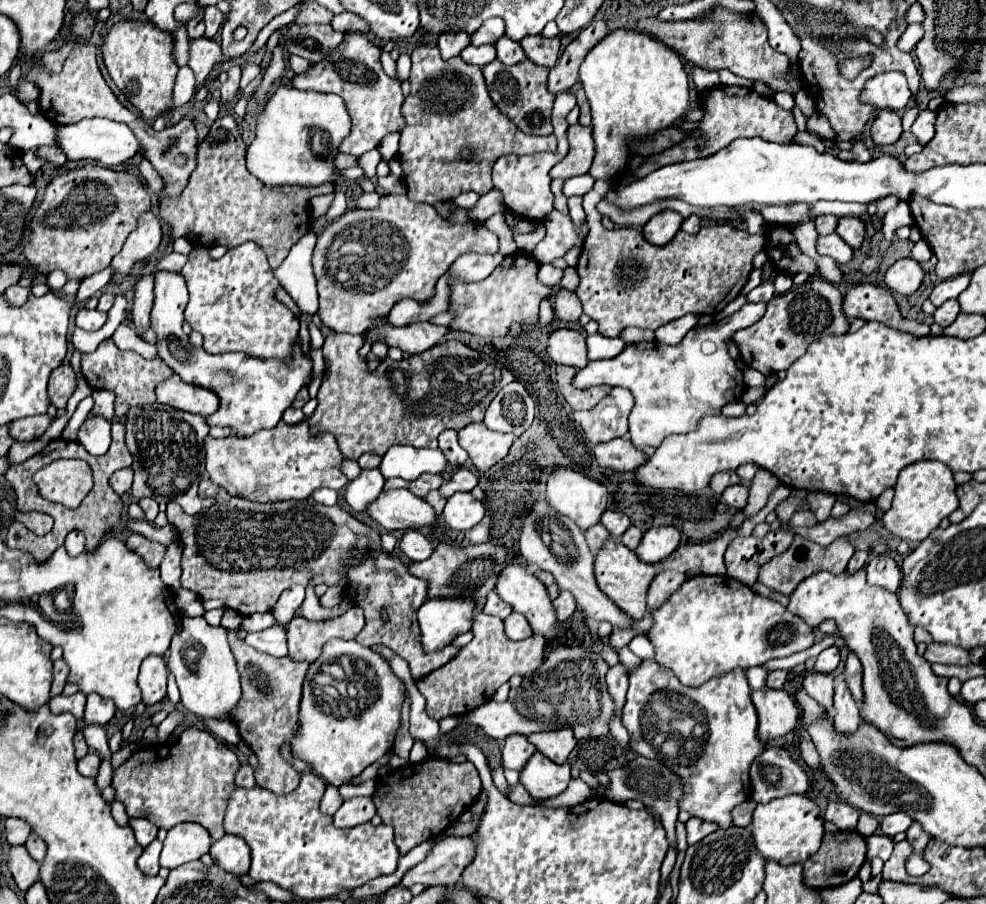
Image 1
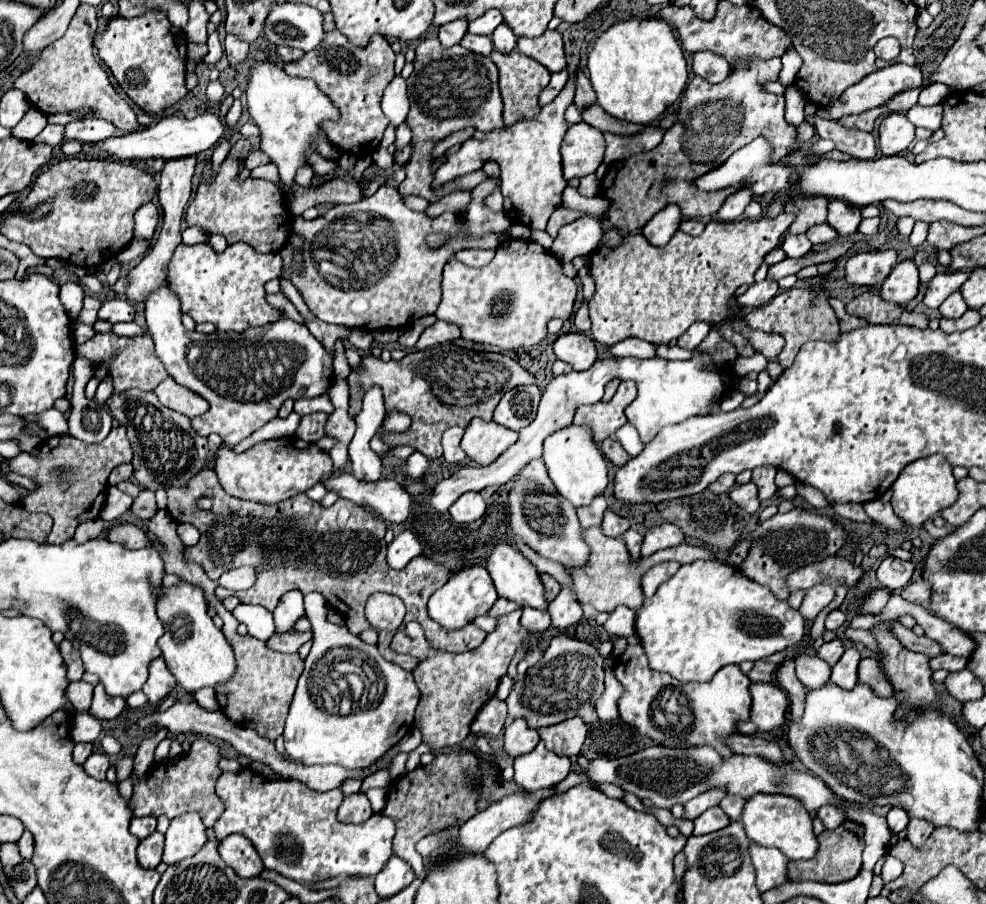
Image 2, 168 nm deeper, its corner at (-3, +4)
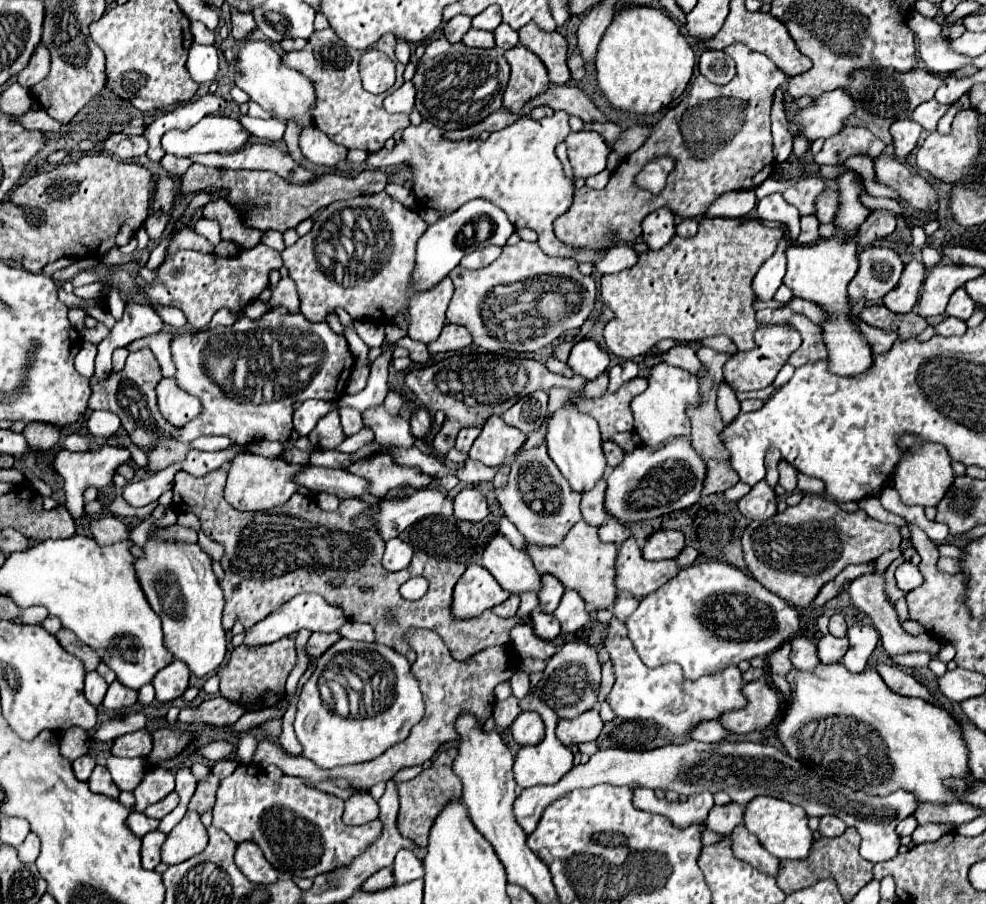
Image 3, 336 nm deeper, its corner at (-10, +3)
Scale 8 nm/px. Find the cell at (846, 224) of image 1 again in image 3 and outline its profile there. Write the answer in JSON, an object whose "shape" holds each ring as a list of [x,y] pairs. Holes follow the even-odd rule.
{"shape":[[[835,165],[835,167],[825,167],[821,169],[821,177],[825,181],[825,189],[823,193],[817,197],[815,201],[815,217],[819,219],[819,223],[831,223],[835,217],[835,209],[837,209],[837,183],[835,183],[835,173],[845,169],[843,165]]]}

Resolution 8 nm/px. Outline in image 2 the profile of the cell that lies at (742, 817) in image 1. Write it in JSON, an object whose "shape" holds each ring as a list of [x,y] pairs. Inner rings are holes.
{"shape":[[[728,794],[722,802],[720,802],[720,808],[724,810],[724,814],[730,818],[730,820],[738,820],[742,816],[742,810],[746,806],[746,798],[740,798],[737,795]]]}

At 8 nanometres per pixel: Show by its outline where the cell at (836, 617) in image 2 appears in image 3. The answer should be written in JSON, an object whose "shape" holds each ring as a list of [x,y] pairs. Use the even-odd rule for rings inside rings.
{"shape":[[[833,615],[829,621],[829,633],[835,637],[845,637],[847,635],[847,623],[843,619],[843,615]]]}

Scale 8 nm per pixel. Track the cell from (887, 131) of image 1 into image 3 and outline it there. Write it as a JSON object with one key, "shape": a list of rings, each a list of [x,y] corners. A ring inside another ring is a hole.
{"shape":[[[903,119],[903,121],[897,121],[895,125],[891,125],[891,135],[895,141],[895,157],[897,159],[907,157],[915,149],[921,131],[923,131],[923,127],[913,119]]]}

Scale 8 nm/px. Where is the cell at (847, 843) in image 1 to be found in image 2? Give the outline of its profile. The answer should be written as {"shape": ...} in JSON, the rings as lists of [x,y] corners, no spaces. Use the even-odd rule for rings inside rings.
{"shape":[[[846,820],[846,824],[840,824],[836,830],[824,830],[820,836],[820,850],[810,860],[798,860],[790,862],[790,878],[800,880],[814,880],[814,882],[844,882],[852,880],[862,866],[862,850],[864,850],[864,828],[858,822]]]}

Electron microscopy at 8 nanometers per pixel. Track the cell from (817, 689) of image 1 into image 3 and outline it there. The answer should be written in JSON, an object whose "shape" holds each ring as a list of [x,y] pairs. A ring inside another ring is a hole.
{"shape":[[[807,637],[791,639],[791,663],[797,667],[785,677],[791,687],[791,697],[781,721],[777,723],[777,737],[791,757],[803,765],[809,765],[819,775],[827,775],[841,785],[861,789],[869,795],[885,795],[893,789],[909,789],[911,793],[917,793],[923,803],[957,801],[955,793],[945,789],[943,777],[969,779],[967,745],[963,741],[961,727],[945,709],[929,705],[923,699],[911,699],[893,693],[873,667],[867,667],[861,673],[851,673],[841,661],[829,665],[819,663],[817,647]]]}

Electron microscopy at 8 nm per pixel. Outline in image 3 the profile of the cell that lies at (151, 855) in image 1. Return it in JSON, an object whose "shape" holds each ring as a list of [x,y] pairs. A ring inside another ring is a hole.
{"shape":[[[151,831],[141,841],[143,841],[143,845],[141,845],[141,865],[143,865],[143,869],[155,869],[157,863],[161,861],[161,845],[165,841],[165,833]]]}

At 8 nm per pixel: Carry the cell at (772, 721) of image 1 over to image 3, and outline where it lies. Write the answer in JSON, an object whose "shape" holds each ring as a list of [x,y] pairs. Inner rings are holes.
{"shape":[[[765,681],[745,683],[741,689],[747,705],[743,709],[727,711],[719,717],[719,723],[731,733],[751,733],[771,725],[779,713],[779,695]]]}

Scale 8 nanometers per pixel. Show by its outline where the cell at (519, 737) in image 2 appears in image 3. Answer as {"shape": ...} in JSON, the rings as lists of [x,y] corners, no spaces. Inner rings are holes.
{"shape":[[[523,711],[511,725],[511,733],[519,745],[537,745],[537,741],[541,741],[541,737],[545,735],[545,725],[541,715],[535,711],[531,713]]]}

